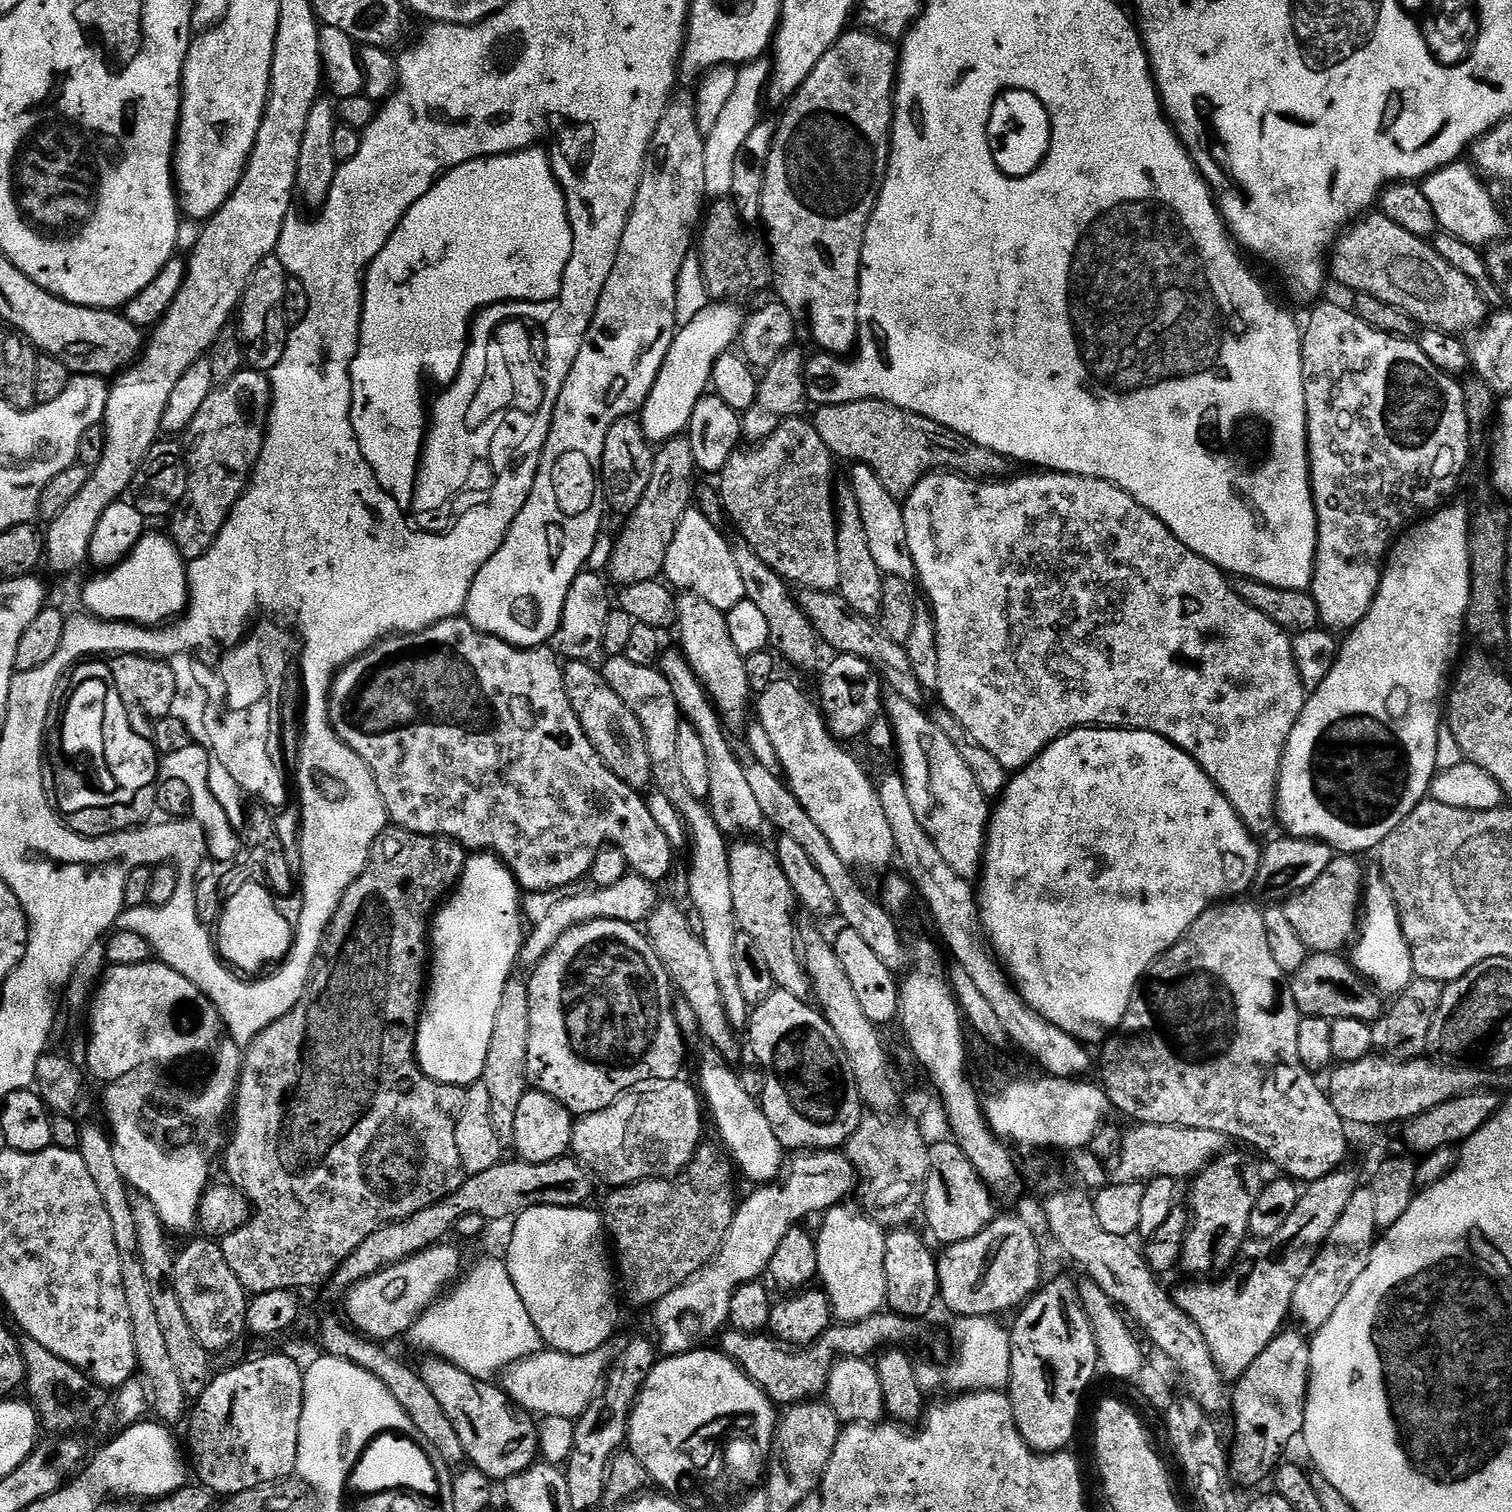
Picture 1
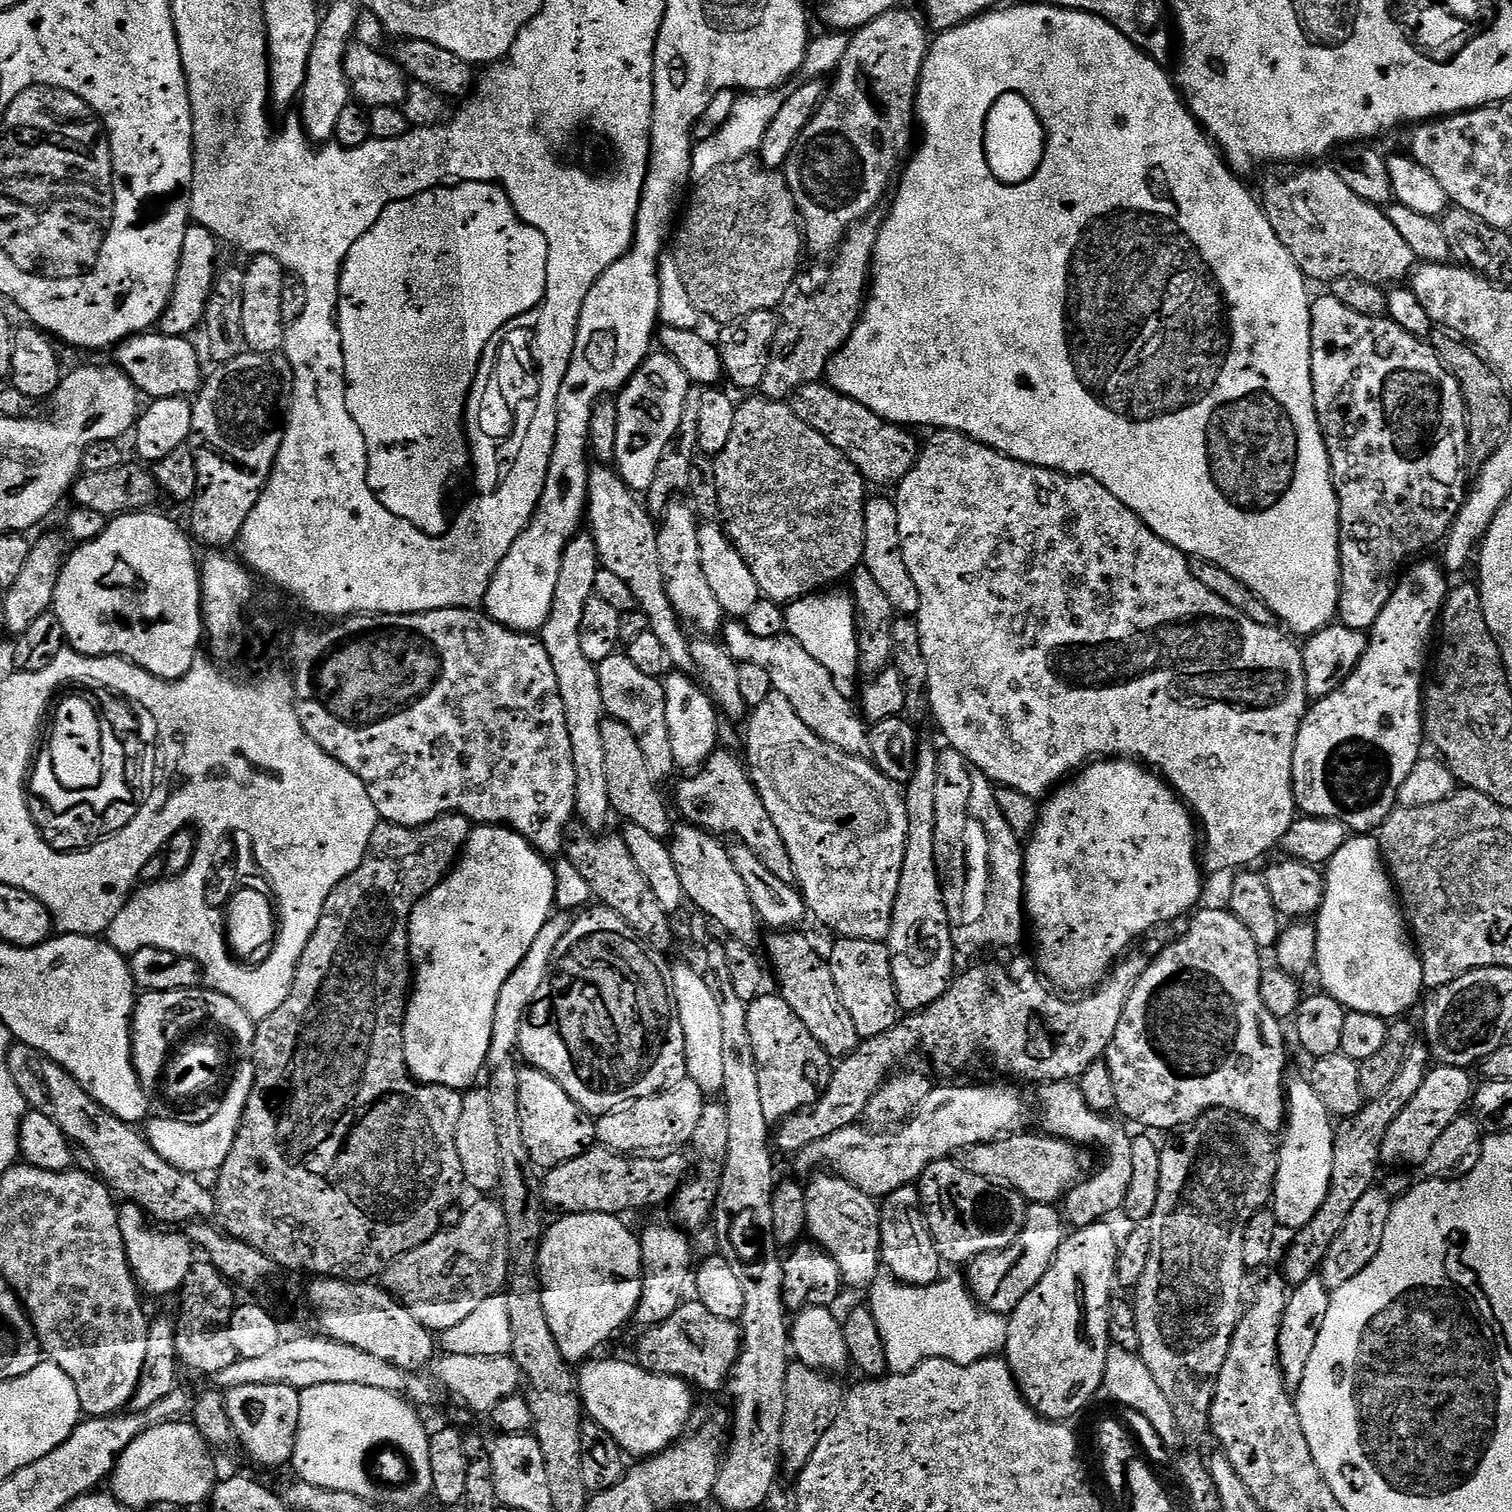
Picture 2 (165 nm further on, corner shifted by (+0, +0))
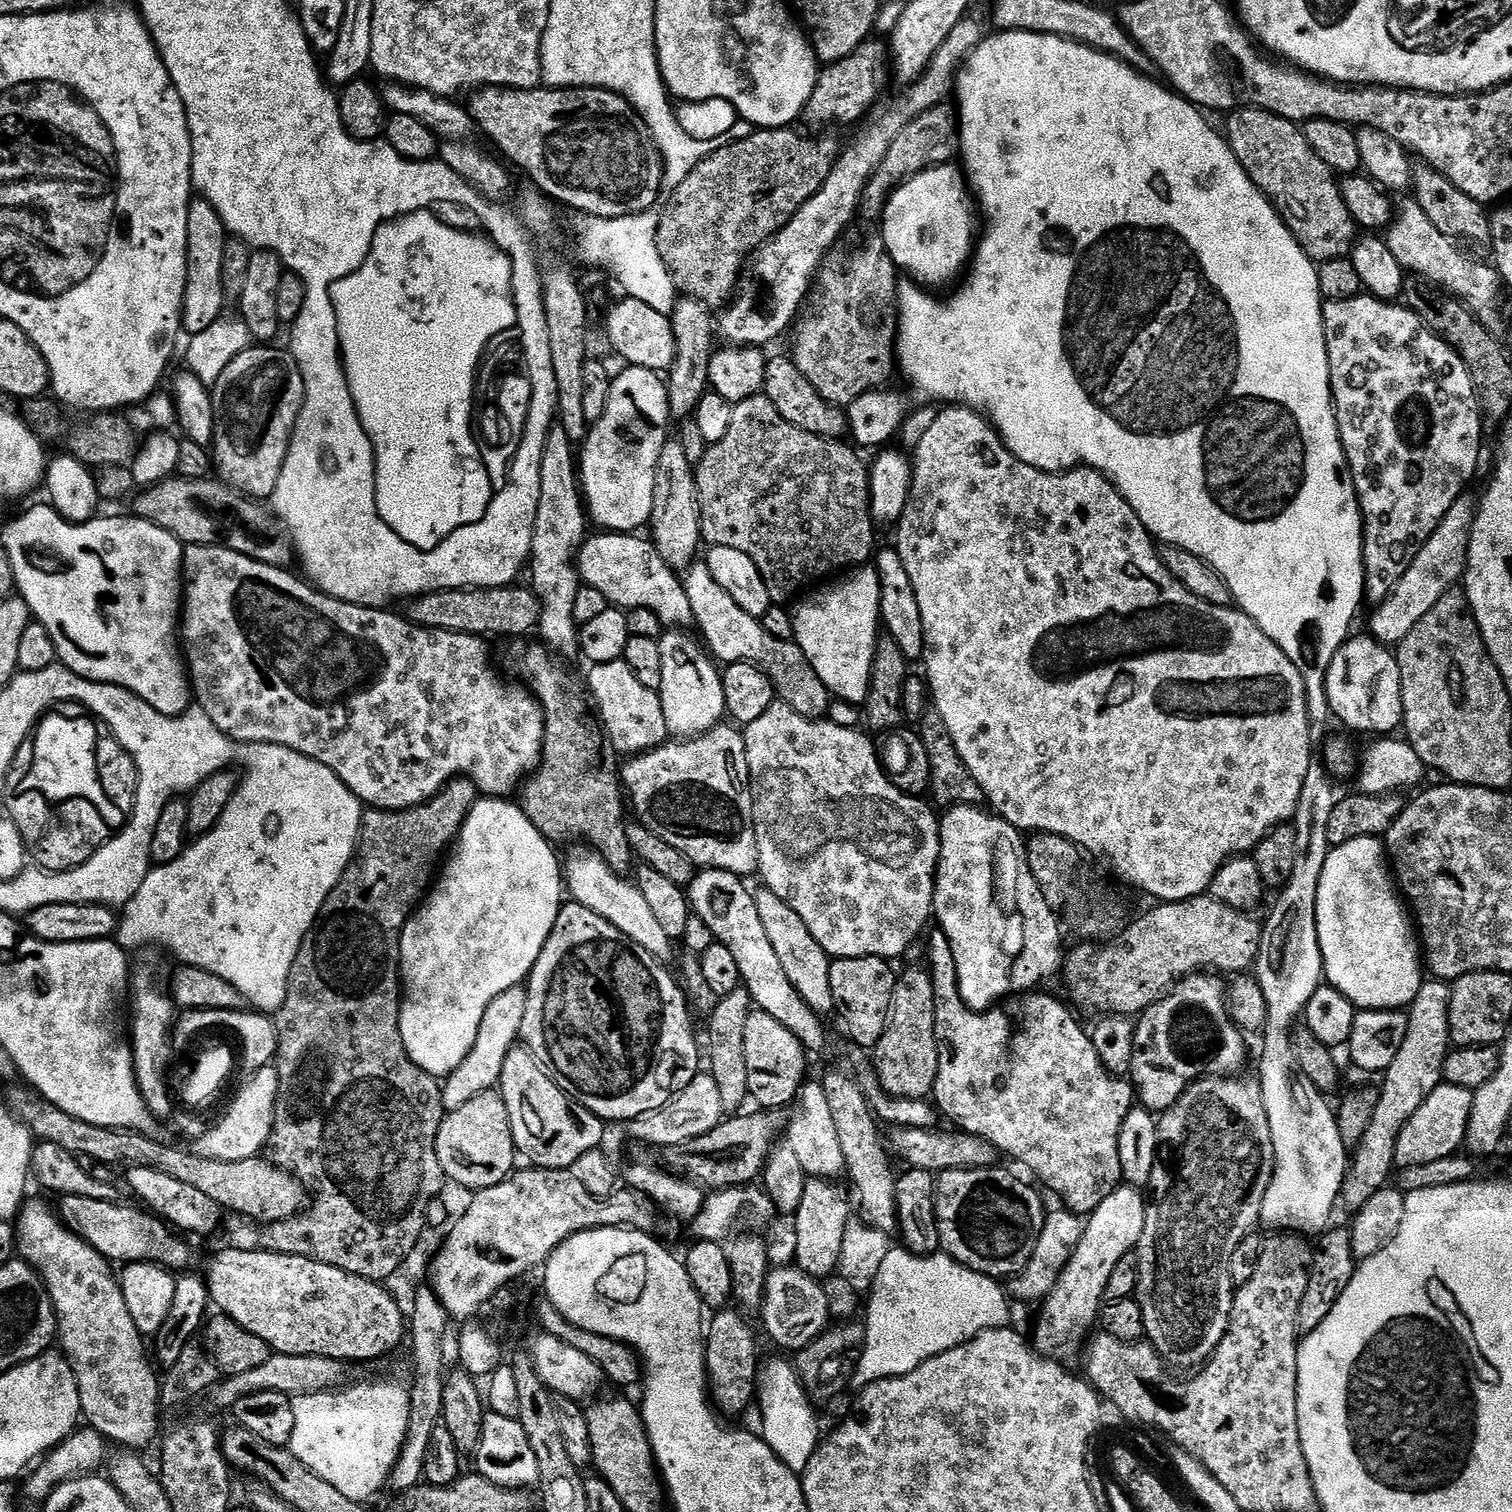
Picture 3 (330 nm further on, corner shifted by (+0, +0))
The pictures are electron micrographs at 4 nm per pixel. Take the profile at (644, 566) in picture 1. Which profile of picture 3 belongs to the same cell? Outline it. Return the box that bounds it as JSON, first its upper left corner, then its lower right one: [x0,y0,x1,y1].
[666,298,714,422]

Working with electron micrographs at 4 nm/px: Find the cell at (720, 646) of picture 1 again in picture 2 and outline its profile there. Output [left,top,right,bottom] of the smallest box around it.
[658,503,726,638]

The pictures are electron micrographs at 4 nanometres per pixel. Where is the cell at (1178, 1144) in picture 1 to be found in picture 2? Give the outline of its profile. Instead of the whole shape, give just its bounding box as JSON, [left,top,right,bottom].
[958,1130,1094,1205]

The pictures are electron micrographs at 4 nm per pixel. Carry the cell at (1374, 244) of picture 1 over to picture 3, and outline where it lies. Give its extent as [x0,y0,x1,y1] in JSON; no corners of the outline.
[1226,106,1358,262]

